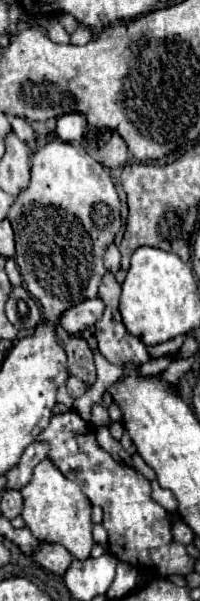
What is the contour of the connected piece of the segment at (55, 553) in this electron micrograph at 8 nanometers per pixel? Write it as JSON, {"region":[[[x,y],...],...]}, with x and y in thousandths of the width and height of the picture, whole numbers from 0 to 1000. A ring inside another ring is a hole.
{"region":[[[190,903],[190,910],[150,920],[150,930],[280,957],[320,957],[360,937],[360,923],[280,903]]]}

